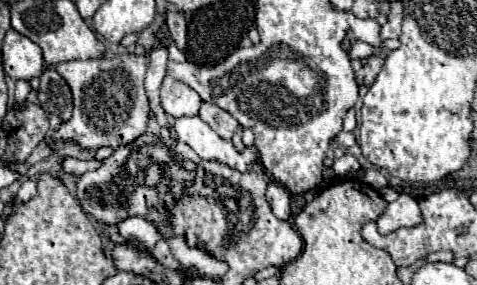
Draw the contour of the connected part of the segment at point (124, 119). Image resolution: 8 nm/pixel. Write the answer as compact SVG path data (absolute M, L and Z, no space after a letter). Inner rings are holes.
M120 54L114 58L60 62L56 66L56 72L68 82L72 90L74 112L68 122L52 132L48 144L72 142L80 150L98 150L102 146L120 148L142 136L148 128L150 114L150 104L142 86L148 64L148 54Z

